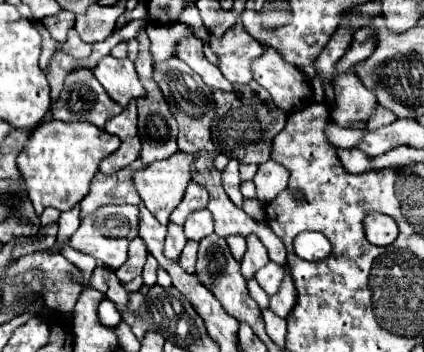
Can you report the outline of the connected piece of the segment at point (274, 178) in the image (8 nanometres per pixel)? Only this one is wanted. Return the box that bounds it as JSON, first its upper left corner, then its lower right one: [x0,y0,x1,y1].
[253,160,288,203]

